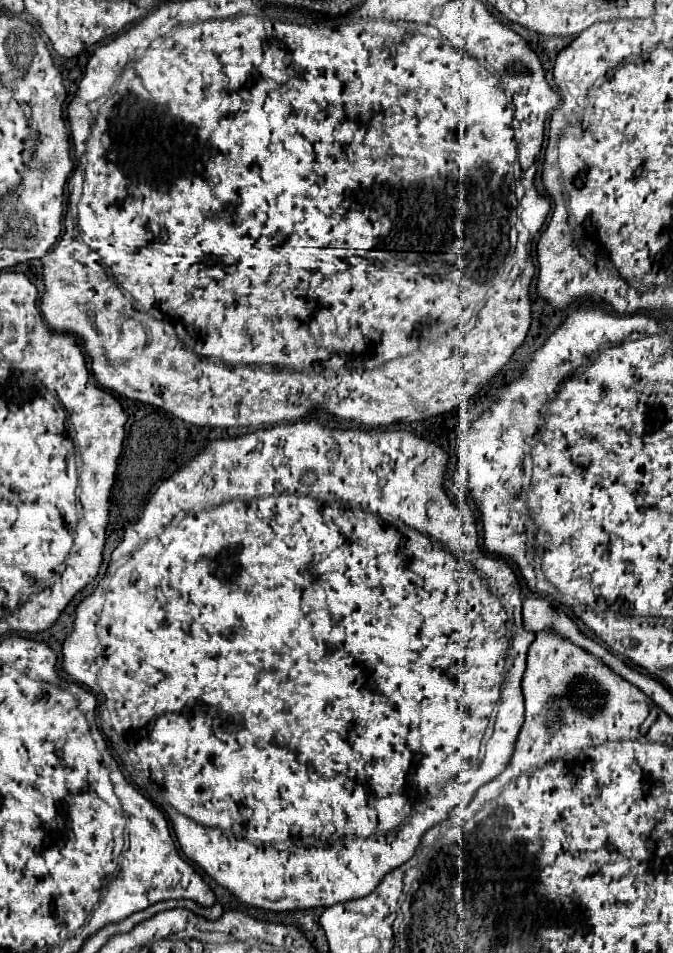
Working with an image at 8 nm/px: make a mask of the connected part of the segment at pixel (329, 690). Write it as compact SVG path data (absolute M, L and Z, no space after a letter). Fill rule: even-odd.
M306 417L306 419L300 419L300 421L294 421L294 423L280 423L280 425L274 425L274 427L268 427L268 429L258 429L254 433L246 433L246 435L240 435L240 437L232 437L232 439L218 439L218 441L212 441L208 443L196 457L190 457L182 469L178 469L172 477L168 477L148 499L146 507L144 507L144 515L132 525L126 529L124 533L124 539L122 543L114 549L114 553L111 555L111 562L107 568L106 575L99 583L95 591L86 597L82 603L80 603L80 609L76 607L76 619L74 619L74 629L72 633L66 637L64 645L62 645L62 671L72 679L76 681L78 685L94 691L98 695L98 703L101 703L97 707L99 712L99 723L102 732L105 734L107 740L109 741L112 749L117 753L120 758L123 768L130 773L130 777L136 787L146 793L146 797L150 797L164 813L166 811L178 811L175 815L171 816L170 823L174 827L174 833L178 837L178 843L184 851L186 857L190 857L194 863L198 863L212 879L216 879L220 885L224 885L226 889L230 889L240 901L252 905L252 907L260 907L260 909L266 909L266 911L290 911L290 909L310 909L310 907L330 907L330 905L336 905L336 903L342 903L342 901L352 901L352 899L358 899L358 897L366 897L368 893L374 891L374 887L380 883L380 879L390 873L392 869L400 867L402 863L406 863L418 843L420 843L420 837L424 835L426 829L432 827L430 823L430 811L432 807L438 807L438 811L442 813L442 819L446 819L448 815L448 805L452 805L452 801L448 799L446 795L446 783L464 783L464 799L466 799L466 805L470 803L470 799L474 797L476 789L480 789L482 785L486 785L488 781L492 781L496 775L500 775L506 765L510 763L510 757L514 753L514 745L516 745L516 737L518 737L518 731L524 723L524 697L522 697L522 675L526 671L526 649L528 649L528 641L532 637L532 633L520 633L518 637L514 634L514 626L516 631L518 627L524 627L522 621L522 599L520 599L520 579L516 577L514 569L500 557L494 557L494 555L486 555L480 545L478 545L478 529L476 529L476 517L474 517L474 511L470 509L468 503L456 503L444 489L444 475L446 475L446 469L448 469L448 451L442 449L440 445L436 445L434 441L428 441L428 439L422 439L414 433L408 433L408 431L384 431L384 429L350 429L350 427L328 427L326 423L322 423L317 417ZM332 449L338 449L338 459L332 461L328 459L328 453ZM304 471L314 471L316 475L316 483L310 485L310 487L304 487L300 483L300 475ZM307 493L334 493L336 499L342 499L344 503L332 499L330 503L322 503L322 499L314 499L314 495L307 495ZM390 515L390 521L386 521L384 516ZM484 575L490 583L490 587L502 597L502 603L498 603L498 595L494 595L494 591L490 591L490 587L486 587L486 581L480 577ZM484 755L480 767L476 771L472 771L474 767L474 761Z

